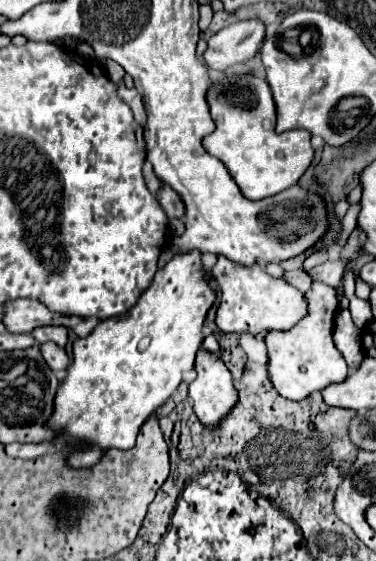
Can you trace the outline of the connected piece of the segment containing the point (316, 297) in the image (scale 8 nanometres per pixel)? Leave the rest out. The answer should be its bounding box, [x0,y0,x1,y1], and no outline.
[264,281,346,401]

